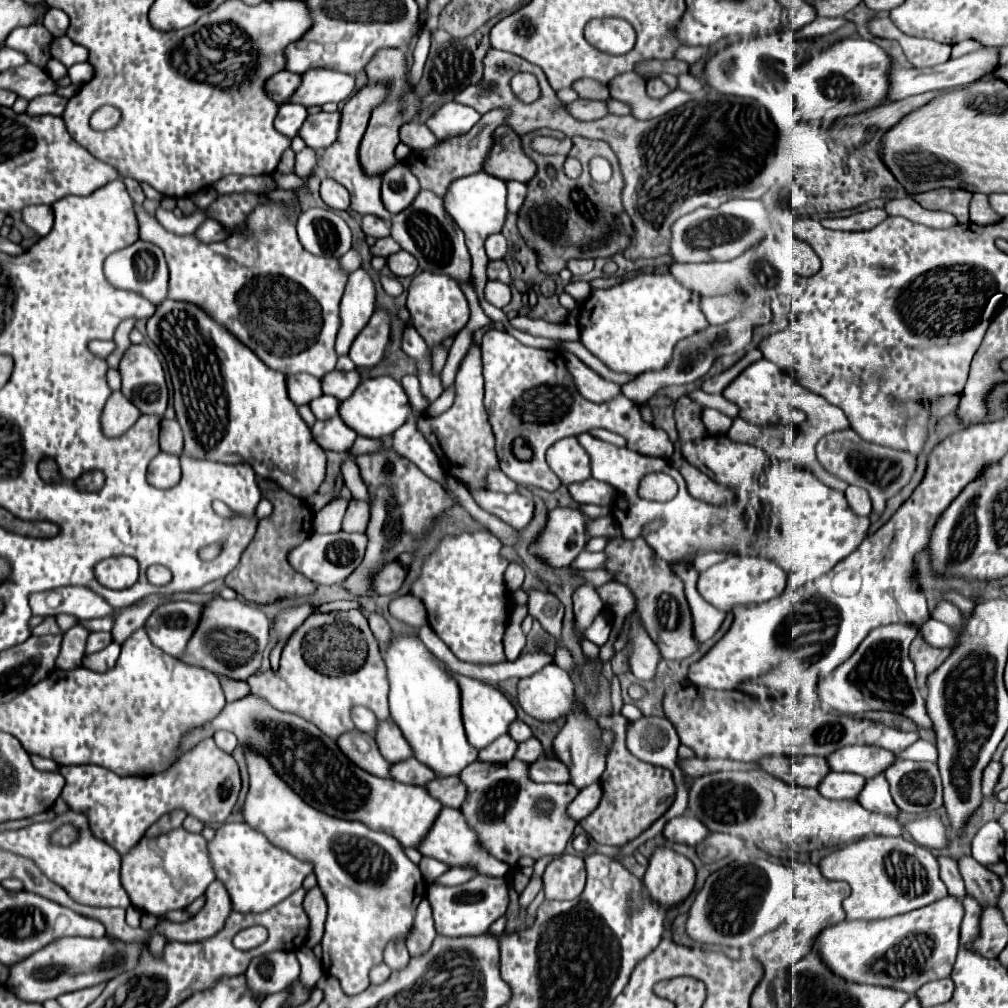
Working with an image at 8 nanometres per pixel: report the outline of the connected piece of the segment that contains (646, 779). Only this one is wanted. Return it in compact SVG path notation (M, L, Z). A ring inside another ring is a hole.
M622 714L614 716L600 716L598 724L604 728L610 728L616 732L616 740L610 748L610 756L606 760L606 770L600 778L600 786L604 790L604 796L598 804L598 808L586 816L580 826L598 842L598 844L608 844L608 846L624 846L626 842L638 838L646 828L650 828L674 802L676 786L672 772L646 764L644 760L638 760L632 752L626 748L626 728L630 722Z

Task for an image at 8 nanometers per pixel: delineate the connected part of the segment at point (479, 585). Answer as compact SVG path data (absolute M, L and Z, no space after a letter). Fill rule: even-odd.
M486 530L444 536L436 550L424 558L420 576L410 588L424 602L430 628L464 662L494 664L506 660L502 638L510 620L512 600L504 580L508 560L502 558L500 548L500 540Z

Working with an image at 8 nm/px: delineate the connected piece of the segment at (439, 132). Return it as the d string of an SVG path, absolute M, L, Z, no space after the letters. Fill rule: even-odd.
M448 102L426 122L426 126L438 140L448 140L466 134L480 118L482 116L474 108L462 106L458 102Z

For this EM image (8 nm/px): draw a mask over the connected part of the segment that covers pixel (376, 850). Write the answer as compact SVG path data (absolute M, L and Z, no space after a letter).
M246 750L248 772L250 772L250 790L244 802L244 818L246 822L260 830L274 846L292 852L298 858L310 860L314 864L314 874L318 876L318 886L328 902L328 918L326 932L322 938L322 966L324 970L338 978L344 994L354 996L364 992L370 986L370 970L384 962L384 948L392 940L406 940L410 928L416 918L416 908L426 894L426 882L416 864L412 864L400 842L386 834L368 828L362 822L350 822L332 818L316 808L308 806L296 792L292 792L286 782L282 782L272 766L262 756L254 756Z

